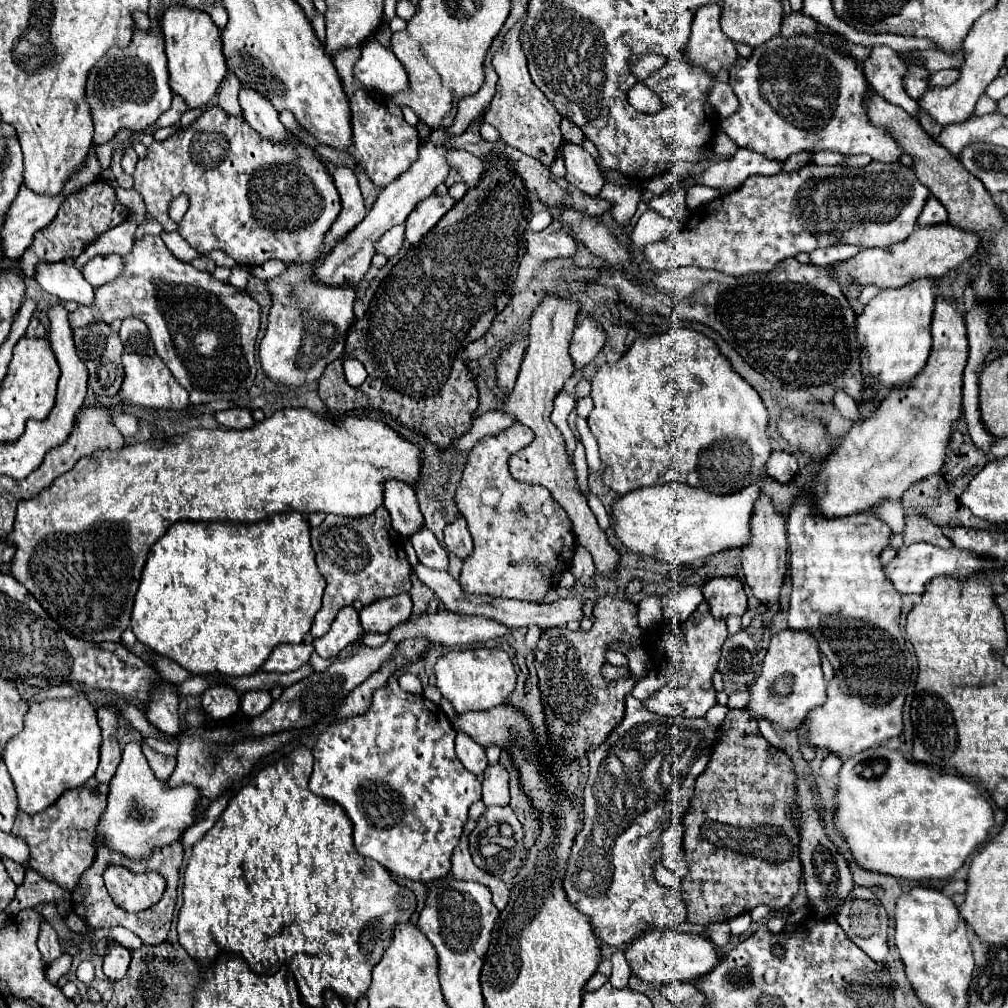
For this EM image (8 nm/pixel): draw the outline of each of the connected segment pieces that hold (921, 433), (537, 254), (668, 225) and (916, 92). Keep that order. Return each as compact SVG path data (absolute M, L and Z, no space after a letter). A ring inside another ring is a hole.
M937 297L935 315L933 315L933 349L927 359L927 365L915 377L915 381L907 383L905 387L897 387L889 393L889 397L877 407L873 417L855 423L851 431L839 439L835 453L827 457L815 475L815 501L817 507L825 517L843 517L863 509L879 507L885 499L901 497L915 481L937 473L943 467L943 457L949 445L951 427L959 419L963 405L963 369L969 357L967 345L967 331L961 315L957 315L957 303Z
M555 219L547 229L535 233L531 229L525 231L527 253L539 261L555 259L555 257L573 257L577 251L575 241L563 233L563 225Z
M647 209L639 217L639 221L637 221L637 225L635 225L633 233L631 233L631 239L633 239L635 247L645 247L647 243L655 243L655 241L659 241L663 237L669 237L675 229L679 229L677 221L665 219L659 213Z
M909 63L909 75L905 77L905 91L915 99L919 101L923 97L923 93L927 91L927 79L929 79L929 71L921 65L915 65L915 63Z

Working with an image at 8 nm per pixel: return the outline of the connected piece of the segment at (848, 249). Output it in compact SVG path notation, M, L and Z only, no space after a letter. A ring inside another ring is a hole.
M831 245L831 247L823 247L823 249L815 249L811 253L811 263L817 267L825 267L825 265L833 265L845 259L851 259L859 253L859 247L855 245Z

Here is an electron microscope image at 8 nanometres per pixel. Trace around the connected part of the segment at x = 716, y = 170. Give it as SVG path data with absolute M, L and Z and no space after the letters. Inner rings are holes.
M739 149L733 157L725 161L717 161L707 167L699 177L695 177L697 185L707 185L713 189L735 191L743 181L751 175L777 175L783 167L781 161L765 159L761 153L751 149Z

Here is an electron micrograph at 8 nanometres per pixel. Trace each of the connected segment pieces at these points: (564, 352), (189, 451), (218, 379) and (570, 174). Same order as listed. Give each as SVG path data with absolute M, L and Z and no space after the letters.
M545 295L541 299L539 307L535 309L535 313L531 317L529 345L525 351L525 359L521 363L521 371L519 371L515 389L507 397L507 401L503 401L503 407L500 410L513 415L519 423L531 427L535 433L535 443L517 451L509 459L509 473L519 481L537 483L551 491L553 499L559 501L559 505L569 515L569 519L573 523L573 533L577 535L579 545L583 545L593 555L595 573L605 579L613 579L621 555L607 541L605 531L599 527L593 511L589 509L585 493L581 489L577 489L579 485L575 483L577 481L575 467L565 451L563 435L549 419L549 415L553 411L555 395L563 389L563 383L575 373L575 365L569 355L569 345L571 345L573 329L577 327L577 315L579 315L577 301L569 301L563 297L555 297L555 295Z
M281 409L267 417L265 421L257 423L251 429L245 431L231 431L227 433L225 429L191 429L181 437L173 437L169 441L143 441L143 443L133 443L125 445L123 449L111 453L95 453L95 457L83 457L71 469L69 473L61 475L49 489L41 491L33 499L19 501L17 507L17 517L15 517L15 529L9 535L9 541L15 543L17 553L15 559L11 561L11 575L29 589L29 593L51 613L51 617L71 635L83 637L83 639L93 639L95 643L103 641L119 641L121 633L129 625L129 615L133 609L133 599L137 593L137 585L141 579L141 571L147 559L147 553L151 545L161 537L161 529L167 529L175 521L239 521L239 523L255 523L261 521L273 513L287 513L287 511L297 511L301 515L309 515L315 511L323 513L335 513L343 517L365 517L371 511L375 511L379 505L383 505L383 483L387 479L397 479L403 481L411 487L415 487L421 481L421 447L403 439L397 431L393 431L387 423L371 417L357 417L357 415L339 415L335 419L325 419L309 409Z
M145 215L143 225L139 225L139 233L143 233L143 237L135 239L131 253L123 257L125 267L121 275L115 281L103 285L103 289L95 291L93 305L71 313L71 327L73 329L83 327L93 321L111 323L117 317L125 319L125 317L135 315L147 323L157 355L171 369L175 379L187 389L189 401L193 405L211 403L217 399L233 401L245 395L257 373L255 339L259 335L259 325L261 325L261 307L251 295L237 291L231 283L217 281L211 273L197 271L191 263L175 259L173 253L165 247L163 239L153 237L153 235L163 233L163 227L153 217Z
M573 143L563 145L563 157L567 167L567 181L571 181L571 185L581 189L585 195L599 195L605 185L605 177L601 175L593 157L583 147Z

